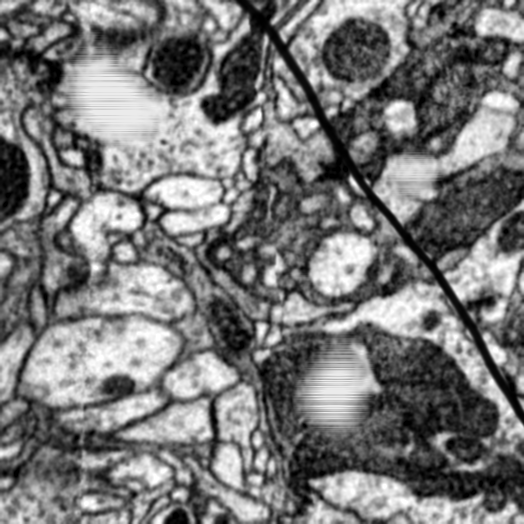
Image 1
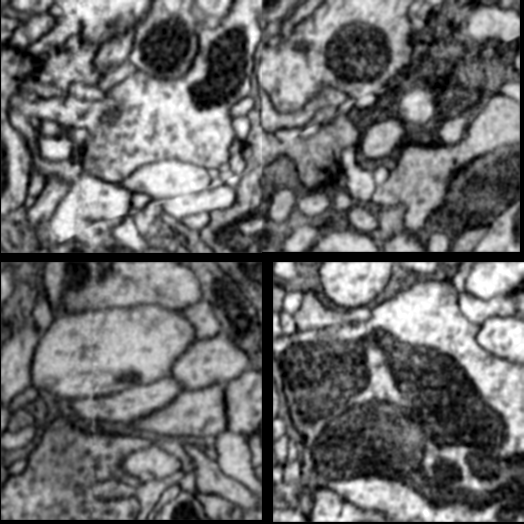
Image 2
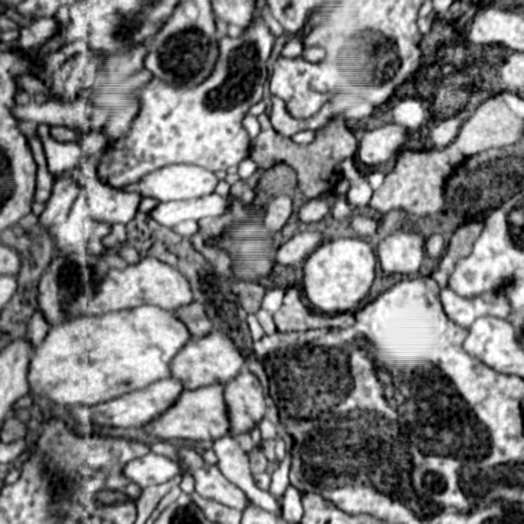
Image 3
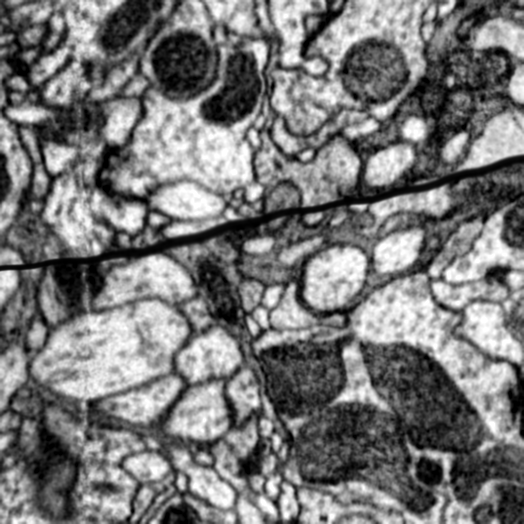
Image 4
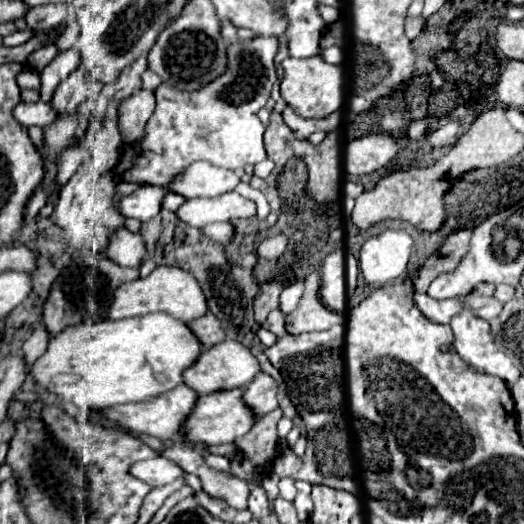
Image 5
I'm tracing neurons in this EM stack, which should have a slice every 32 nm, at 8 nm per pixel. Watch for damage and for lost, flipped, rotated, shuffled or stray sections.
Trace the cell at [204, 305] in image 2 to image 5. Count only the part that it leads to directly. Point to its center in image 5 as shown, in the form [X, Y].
[207, 328]

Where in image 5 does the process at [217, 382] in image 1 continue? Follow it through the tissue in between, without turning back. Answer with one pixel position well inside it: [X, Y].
[227, 367]

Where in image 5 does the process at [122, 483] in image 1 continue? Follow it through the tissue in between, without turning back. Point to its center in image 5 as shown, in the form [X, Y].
[158, 472]

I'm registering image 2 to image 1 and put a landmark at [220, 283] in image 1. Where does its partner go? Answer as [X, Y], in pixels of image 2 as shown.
[222, 270]

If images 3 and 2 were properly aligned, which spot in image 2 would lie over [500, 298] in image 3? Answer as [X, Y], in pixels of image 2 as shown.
[515, 298]

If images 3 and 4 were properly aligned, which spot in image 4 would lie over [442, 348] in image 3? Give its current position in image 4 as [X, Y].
[430, 335]

